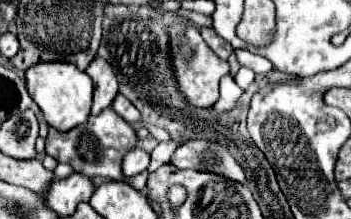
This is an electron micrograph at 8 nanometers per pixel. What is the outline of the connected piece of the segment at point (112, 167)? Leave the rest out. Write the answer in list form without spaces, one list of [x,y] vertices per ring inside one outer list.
[[[107,107],[99,115],[91,115],[87,123],[71,131],[61,133],[61,131],[49,129],[45,151],[47,155],[55,157],[59,163],[69,163],[75,169],[75,173],[87,175],[91,179],[107,177],[113,181],[127,183],[127,177],[121,171],[121,161],[123,161],[123,155],[137,145],[137,141],[139,139],[137,139],[135,129],[123,117],[119,117],[111,107]]]

